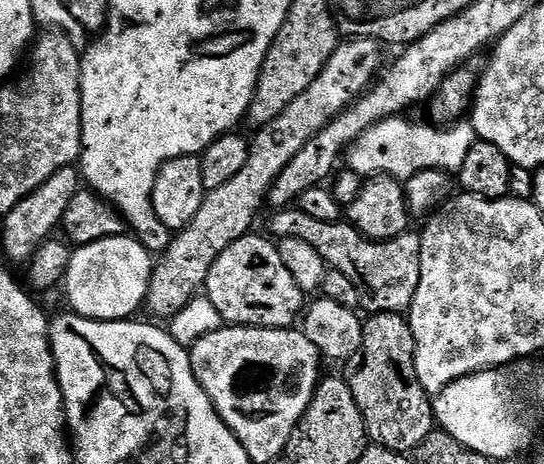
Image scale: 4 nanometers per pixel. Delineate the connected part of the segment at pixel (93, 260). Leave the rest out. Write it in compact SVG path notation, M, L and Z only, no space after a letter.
M131 235L102 238L101 241L76 248L71 254L63 282L72 312L103 322L132 318L132 314L146 302L154 264L152 254Z

